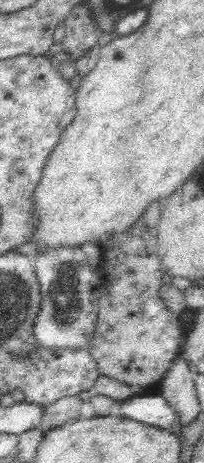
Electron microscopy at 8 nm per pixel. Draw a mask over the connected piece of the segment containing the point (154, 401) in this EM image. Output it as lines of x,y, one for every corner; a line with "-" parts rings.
135,395
120,402
120,409
129,419
163,430
180,425
177,413
162,395

